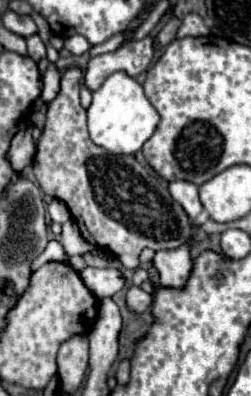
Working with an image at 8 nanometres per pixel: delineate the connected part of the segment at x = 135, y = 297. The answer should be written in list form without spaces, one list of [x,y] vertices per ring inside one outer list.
[[[135,285],[129,287],[129,291],[127,291],[127,309],[129,311],[143,313],[151,307],[151,303],[153,303],[153,297],[149,293],[145,293],[143,289],[139,289]]]

